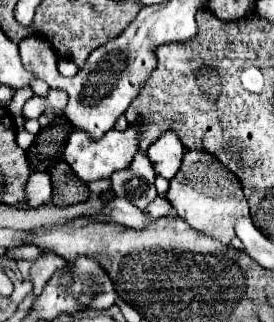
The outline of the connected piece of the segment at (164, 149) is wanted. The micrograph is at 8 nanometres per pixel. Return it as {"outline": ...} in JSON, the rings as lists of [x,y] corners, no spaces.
{"outline":[[[170,131],[148,147],[148,157],[154,165],[156,175],[162,175],[166,181],[170,181],[176,175],[182,155],[184,155],[184,145]]]}

